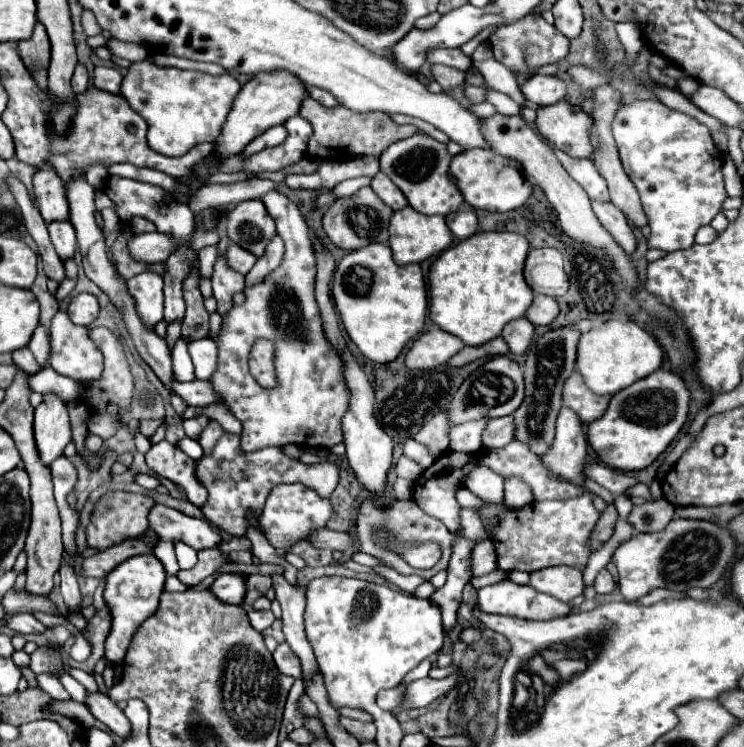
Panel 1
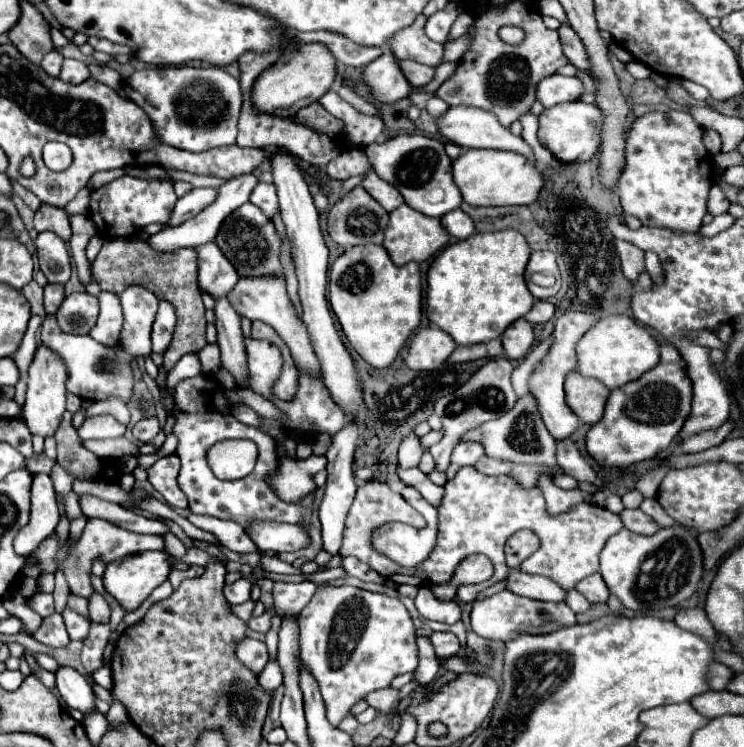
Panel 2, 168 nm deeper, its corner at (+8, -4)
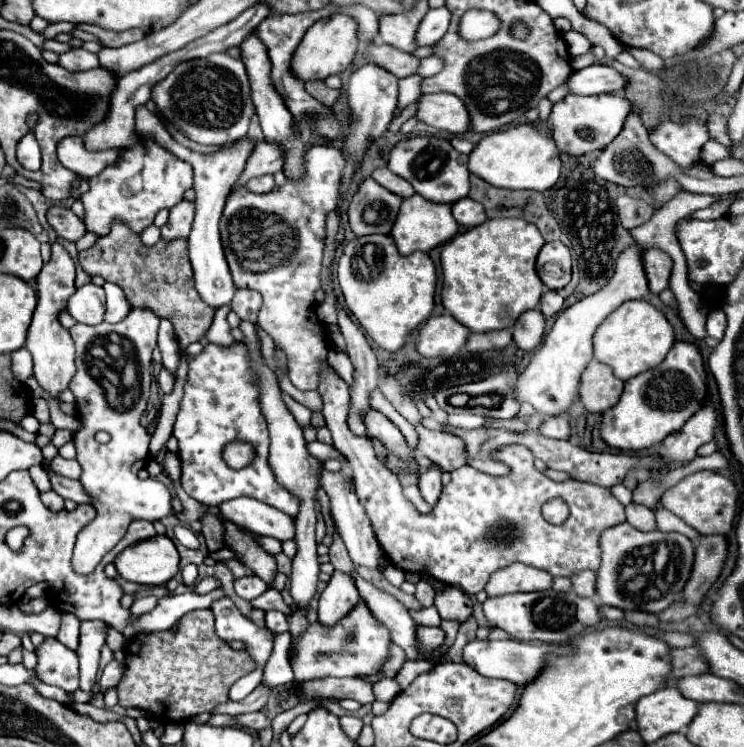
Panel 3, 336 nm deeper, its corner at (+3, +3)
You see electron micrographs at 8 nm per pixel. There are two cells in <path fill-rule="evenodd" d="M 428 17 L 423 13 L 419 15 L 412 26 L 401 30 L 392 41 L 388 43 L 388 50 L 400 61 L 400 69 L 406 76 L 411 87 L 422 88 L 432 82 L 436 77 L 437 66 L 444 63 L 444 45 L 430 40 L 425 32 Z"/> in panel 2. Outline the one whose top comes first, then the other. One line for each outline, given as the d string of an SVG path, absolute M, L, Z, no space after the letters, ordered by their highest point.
M423 13L419 15L412 26L401 30L396 37L392 38L392 41L388 43L388 50L399 60L418 62L419 64L433 66L437 69L437 66L444 63L444 45L430 40L427 36L425 32L427 19L428 17Z
M399 60L400 69L403 75L406 76L411 87L422 88L432 82L436 77L436 68L433 66L426 66L418 62Z

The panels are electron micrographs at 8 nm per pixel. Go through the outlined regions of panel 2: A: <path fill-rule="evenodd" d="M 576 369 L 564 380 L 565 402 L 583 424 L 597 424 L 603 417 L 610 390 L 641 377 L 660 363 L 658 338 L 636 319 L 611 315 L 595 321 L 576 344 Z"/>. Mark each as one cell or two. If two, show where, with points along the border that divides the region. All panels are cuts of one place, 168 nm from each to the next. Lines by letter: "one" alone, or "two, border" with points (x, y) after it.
A: two, border (575, 371), (578, 371), (585, 377), (591, 377), (600, 381), (609, 391)

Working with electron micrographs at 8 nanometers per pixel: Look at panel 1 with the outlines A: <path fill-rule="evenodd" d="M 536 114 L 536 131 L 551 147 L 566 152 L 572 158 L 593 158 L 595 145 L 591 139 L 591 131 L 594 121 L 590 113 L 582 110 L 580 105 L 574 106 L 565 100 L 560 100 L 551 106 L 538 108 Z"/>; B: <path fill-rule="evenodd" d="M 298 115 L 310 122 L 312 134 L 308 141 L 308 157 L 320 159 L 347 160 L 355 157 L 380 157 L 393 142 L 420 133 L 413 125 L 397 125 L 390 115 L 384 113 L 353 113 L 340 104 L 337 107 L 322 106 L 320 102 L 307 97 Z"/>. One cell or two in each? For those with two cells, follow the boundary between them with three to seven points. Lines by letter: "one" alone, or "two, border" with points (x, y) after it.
A: one
B: one

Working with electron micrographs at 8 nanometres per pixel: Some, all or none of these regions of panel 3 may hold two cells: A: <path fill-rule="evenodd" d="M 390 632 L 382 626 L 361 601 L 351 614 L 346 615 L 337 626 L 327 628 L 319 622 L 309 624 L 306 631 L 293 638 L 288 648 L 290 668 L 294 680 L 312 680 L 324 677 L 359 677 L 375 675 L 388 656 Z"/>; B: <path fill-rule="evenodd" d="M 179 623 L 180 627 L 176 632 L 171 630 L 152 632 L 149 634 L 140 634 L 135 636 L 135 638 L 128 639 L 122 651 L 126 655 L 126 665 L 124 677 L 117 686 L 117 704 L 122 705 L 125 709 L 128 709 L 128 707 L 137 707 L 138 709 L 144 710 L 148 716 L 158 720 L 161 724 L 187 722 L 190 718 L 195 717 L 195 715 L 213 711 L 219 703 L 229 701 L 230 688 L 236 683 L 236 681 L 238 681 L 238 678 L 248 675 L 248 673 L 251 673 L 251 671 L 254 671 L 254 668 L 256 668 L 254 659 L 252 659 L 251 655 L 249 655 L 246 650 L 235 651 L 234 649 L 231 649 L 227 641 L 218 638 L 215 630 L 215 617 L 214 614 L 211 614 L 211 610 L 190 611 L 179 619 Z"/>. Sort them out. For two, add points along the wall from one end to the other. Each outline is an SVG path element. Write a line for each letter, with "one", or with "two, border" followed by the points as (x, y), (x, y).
A: one
B: one

